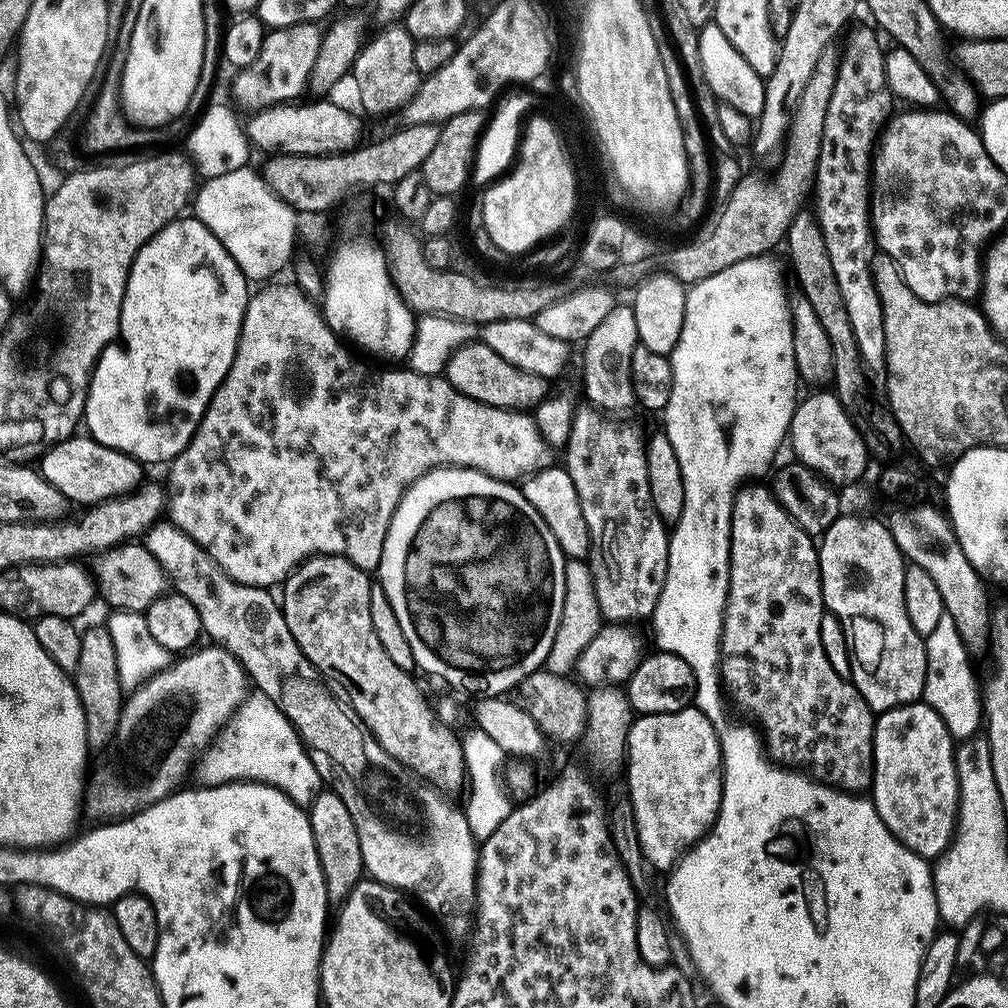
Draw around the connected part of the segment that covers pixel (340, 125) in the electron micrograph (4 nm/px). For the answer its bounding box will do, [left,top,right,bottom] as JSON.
[246,102,362,156]

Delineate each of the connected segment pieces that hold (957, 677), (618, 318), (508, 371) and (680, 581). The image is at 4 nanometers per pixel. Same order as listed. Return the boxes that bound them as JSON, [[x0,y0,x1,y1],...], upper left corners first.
[[923,613,983,740],[583,303,639,414],[446,342,550,410],[650,258,798,725]]

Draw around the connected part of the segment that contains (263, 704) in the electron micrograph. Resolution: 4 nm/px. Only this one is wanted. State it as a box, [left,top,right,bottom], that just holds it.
[199,691,322,806]

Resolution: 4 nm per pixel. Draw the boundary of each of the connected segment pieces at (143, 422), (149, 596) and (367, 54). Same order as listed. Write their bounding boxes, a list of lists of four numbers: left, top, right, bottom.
[[82,218,250,465],[90,542,170,613],[354,26,422,116]]

